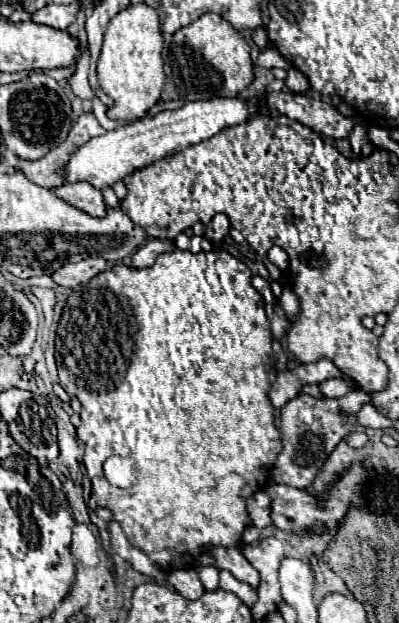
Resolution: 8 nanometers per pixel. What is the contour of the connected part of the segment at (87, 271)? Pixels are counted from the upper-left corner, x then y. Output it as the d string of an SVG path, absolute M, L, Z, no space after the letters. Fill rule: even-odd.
M94 257L94 259L82 259L78 263L68 263L62 269L58 269L52 279L62 285L62 287L70 287L74 289L76 285L82 285L86 281L90 281L92 277L96 277L98 273L102 273L106 269L106 261L102 257Z

